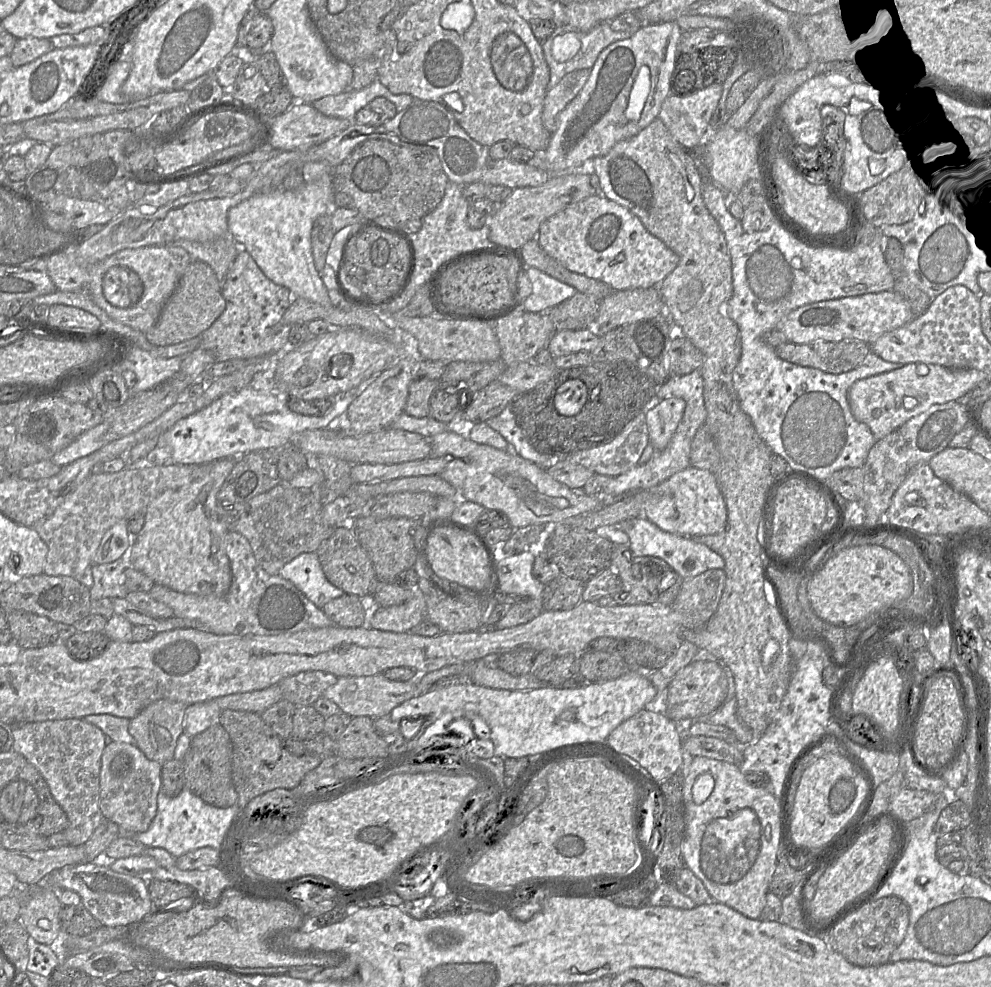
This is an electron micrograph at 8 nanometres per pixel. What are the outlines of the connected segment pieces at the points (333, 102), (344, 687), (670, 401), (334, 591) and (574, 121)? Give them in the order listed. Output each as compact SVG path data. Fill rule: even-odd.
M376 78L369 86L361 90L325 96L314 101L312 105L325 116L353 122L357 112L378 97L390 100L396 106L397 111L407 108L416 99L408 94L392 93L380 79Z
M382 674L362 677L338 677L335 684L328 687L322 696L338 705L341 712L355 718L368 716L378 718L390 714L401 703L414 697L416 681L405 682L386 679Z
M672 397L662 400L645 414L649 441L654 452L662 451L668 446L683 417L685 407L686 402L682 398Z
M316 552L298 555L286 563L278 575L290 581L319 609L345 594L327 580Z
M676 21L648 24L642 26L631 37L613 42L607 46L599 54L595 64L590 69L590 76L580 93L560 113L558 126L555 132L552 134L548 146L544 149L542 154L536 154L535 157L528 162L528 164L547 171L551 174L573 173L584 170L584 167L586 167L588 164L591 164L593 159L606 155L616 143L637 135L651 122L658 118L663 102L671 94L671 77L676 67L677 60L680 56L680 40L682 33L683 31Z

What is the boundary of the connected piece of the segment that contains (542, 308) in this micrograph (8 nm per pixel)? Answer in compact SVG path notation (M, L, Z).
M528 267L527 277L521 281L527 286L527 292L521 292L524 297L521 310L527 312L546 313L577 293L574 287L534 267Z

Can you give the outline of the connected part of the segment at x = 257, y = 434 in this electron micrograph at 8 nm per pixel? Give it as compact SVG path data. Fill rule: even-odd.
M376 376L363 382L355 389L345 393L337 394L333 397L331 410L324 416L305 416L291 411L287 405L289 398L293 398L288 393L280 393L274 382L273 391L257 390L250 386L244 387L240 391L225 394L215 400L206 408L179 420L170 430L168 430L159 442L146 456L149 464L158 465L190 465L207 464L224 458L234 458L235 460L247 453L259 450L280 450L290 443L290 438L294 434L316 429L326 429L332 422L338 422L345 415L349 405L359 396L374 380Z

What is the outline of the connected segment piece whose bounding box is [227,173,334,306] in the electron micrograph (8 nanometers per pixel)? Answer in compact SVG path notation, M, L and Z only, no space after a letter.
M326 173L294 190L272 189L253 194L230 208L227 226L237 245L251 255L272 282L290 290L295 298L333 306L329 290L315 267L311 249L314 221L333 208L332 175Z

